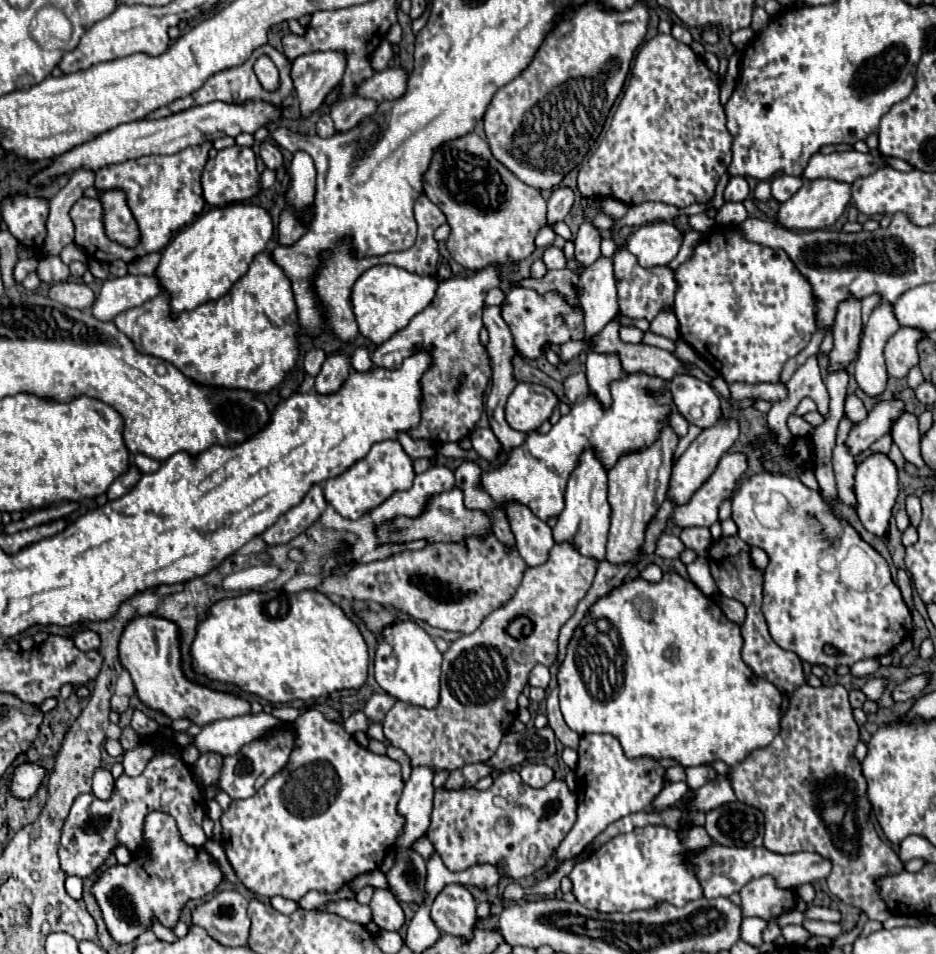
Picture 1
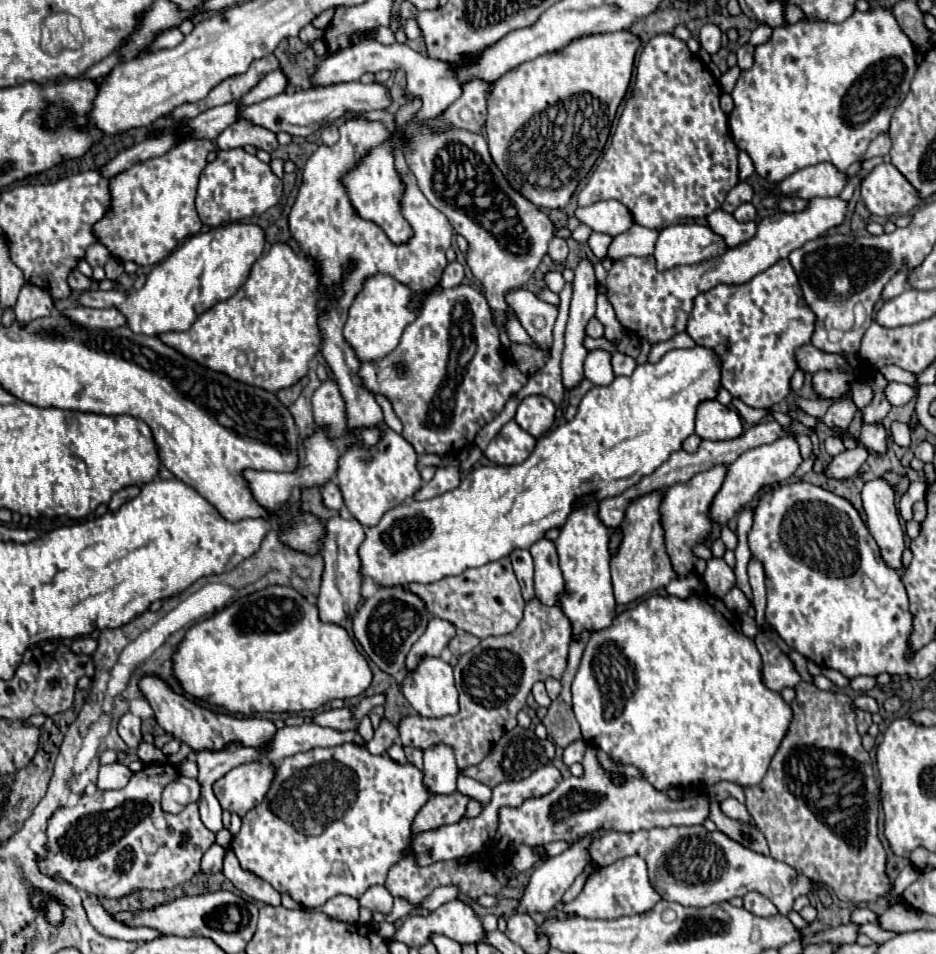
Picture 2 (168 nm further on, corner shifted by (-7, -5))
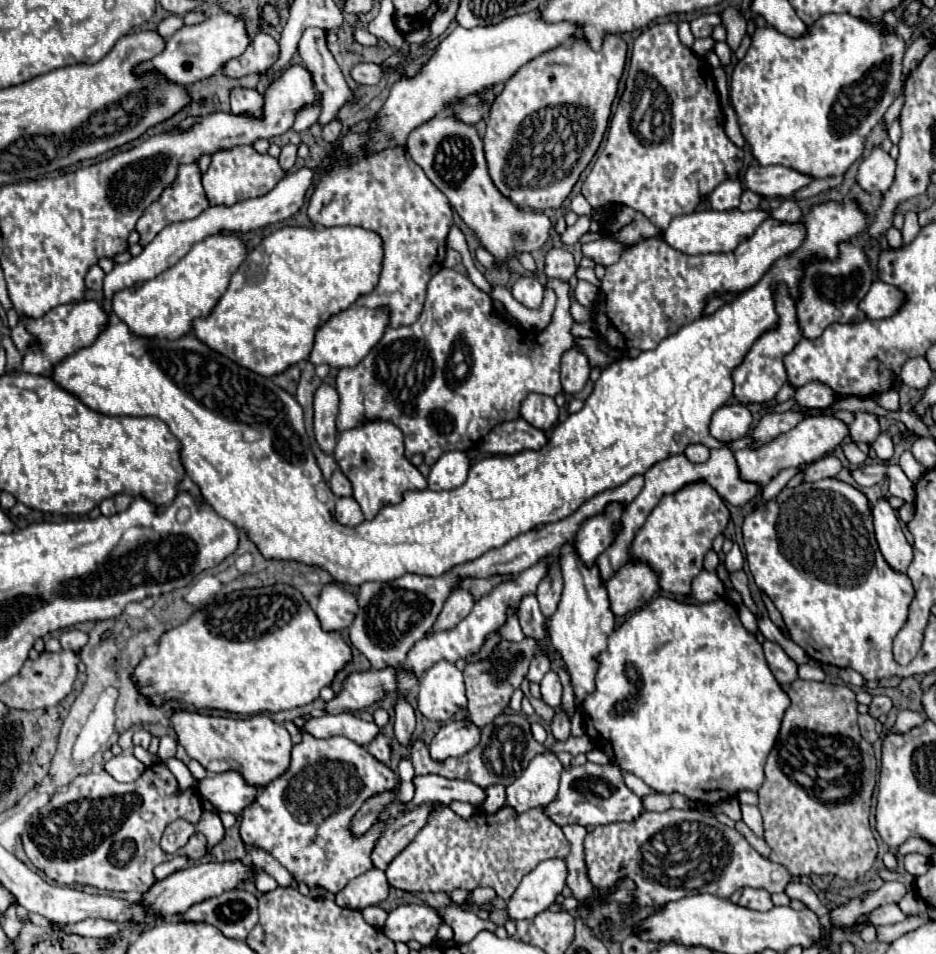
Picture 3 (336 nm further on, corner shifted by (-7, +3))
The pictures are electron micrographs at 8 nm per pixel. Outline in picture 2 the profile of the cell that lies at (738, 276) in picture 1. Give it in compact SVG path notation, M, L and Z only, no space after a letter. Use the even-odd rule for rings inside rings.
M779 259L769 269L757 273L751 281L743 285L725 285L719 283L709 291L703 291L695 297L693 311L685 333L701 347L713 349L721 359L721 385L733 395L739 397L745 405L757 409L769 409L771 405L787 399L791 395L791 375L797 369L795 351L811 343L815 331L815 313L803 299L799 279L787 259Z

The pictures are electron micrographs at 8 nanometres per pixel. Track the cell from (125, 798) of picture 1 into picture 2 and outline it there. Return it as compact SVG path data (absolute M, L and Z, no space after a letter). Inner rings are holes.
M169 763L145 765L131 775L127 787L119 791L97 789L93 795L83 795L75 807L59 809L47 827L47 857L39 861L43 873L51 873L53 877L97 897L123 897L135 889L167 889L189 881L201 871L201 857L215 843L215 833L203 825L197 803L189 803L177 815L161 809L161 793L177 777L179 771Z

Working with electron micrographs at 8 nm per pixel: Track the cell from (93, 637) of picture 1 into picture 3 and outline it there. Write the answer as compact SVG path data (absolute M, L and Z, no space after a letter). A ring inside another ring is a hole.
M69 629L69 631L63 631L59 635L59 641L61 641L61 647L63 649L71 649L71 651L79 651L85 643L87 643L87 633L79 631L79 629Z

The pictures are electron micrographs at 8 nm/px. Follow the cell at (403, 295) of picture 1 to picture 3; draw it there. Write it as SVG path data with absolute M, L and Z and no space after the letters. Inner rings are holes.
M349 307L333 317L329 317L315 333L313 351L309 353L309 361L313 365L329 365L335 369L343 367L355 367L377 343L379 337L383 337L389 323L387 309L367 309L367 307Z

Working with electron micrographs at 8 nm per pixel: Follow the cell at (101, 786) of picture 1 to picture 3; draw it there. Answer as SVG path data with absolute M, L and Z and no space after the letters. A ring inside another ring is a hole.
M117 755L117 757L113 757L111 761L107 761L105 765L105 771L113 777L113 779L117 779L117 781L135 781L135 779L139 779L141 775L143 775L143 771L147 769L137 757L133 757L133 755Z

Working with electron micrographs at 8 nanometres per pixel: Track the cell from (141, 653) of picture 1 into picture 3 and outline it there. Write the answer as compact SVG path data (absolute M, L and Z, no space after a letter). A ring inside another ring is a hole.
M179 711L171 717L171 721L177 739L185 747L187 755L199 761L207 771L213 773L237 771L243 775L243 779L249 785L261 789L289 769L291 749L293 749L291 735L283 725L273 723L267 715L231 719L231 717L209 717L209 715Z

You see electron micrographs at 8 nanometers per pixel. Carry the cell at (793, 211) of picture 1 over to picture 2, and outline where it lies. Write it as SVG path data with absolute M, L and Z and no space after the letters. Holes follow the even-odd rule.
M813 197L807 207L797 213L777 211L765 217L757 235L747 241L747 245L739 245L735 249L727 249L723 255L695 263L695 265L679 265L665 273L655 269L655 259L649 257L623 257L613 261L607 277L609 301L617 313L621 325L639 337L647 337L651 343L667 341L673 335L685 331L687 317L693 309L693 299L701 291L707 291L719 283L745 283L755 273L771 267L775 261L785 259L793 249L803 247L803 243L823 235L831 227L837 227L845 221L847 201L841 197Z

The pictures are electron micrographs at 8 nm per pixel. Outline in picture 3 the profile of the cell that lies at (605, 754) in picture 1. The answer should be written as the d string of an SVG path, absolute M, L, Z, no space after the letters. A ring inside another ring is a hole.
M543 861L523 877L517 891L507 903L507 915L513 921L533 919L537 913L549 909L561 893L567 877L565 861Z

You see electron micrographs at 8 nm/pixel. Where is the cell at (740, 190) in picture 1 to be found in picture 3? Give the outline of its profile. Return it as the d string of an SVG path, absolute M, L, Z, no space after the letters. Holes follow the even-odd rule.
M729 179L723 181L711 195L709 195L709 203L715 211L729 211L729 209L737 209L739 207L739 197L743 193L743 187L737 179Z

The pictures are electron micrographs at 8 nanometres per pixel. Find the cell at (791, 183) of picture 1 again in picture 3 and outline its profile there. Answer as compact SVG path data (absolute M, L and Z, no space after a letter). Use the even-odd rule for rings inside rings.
M789 199L789 201L783 201L779 209L771 211L771 217L775 221L779 221L779 223L789 223L791 225L791 223L801 219L801 209L799 209L799 205L793 199Z

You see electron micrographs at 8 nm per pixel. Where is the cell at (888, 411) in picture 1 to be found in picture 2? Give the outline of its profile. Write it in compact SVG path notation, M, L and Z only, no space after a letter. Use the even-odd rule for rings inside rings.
M857 445L855 449L845 449L843 453L839 453L837 457L833 457L831 465L825 469L827 477L833 479L845 479L845 477L853 477L859 467L865 463L865 459L869 457L869 451L863 445Z

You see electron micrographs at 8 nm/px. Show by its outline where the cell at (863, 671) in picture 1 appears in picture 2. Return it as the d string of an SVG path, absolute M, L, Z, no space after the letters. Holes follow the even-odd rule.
M859 675L859 677L851 679L851 687L855 691L869 691L869 689L875 687L875 683L877 683L875 677L869 677L869 675Z

